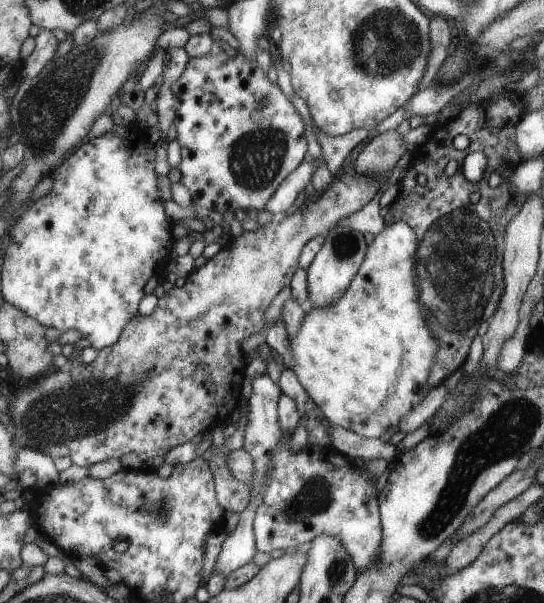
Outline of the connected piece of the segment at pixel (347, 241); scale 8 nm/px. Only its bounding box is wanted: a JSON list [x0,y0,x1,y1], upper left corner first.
[305,226,368,308]

